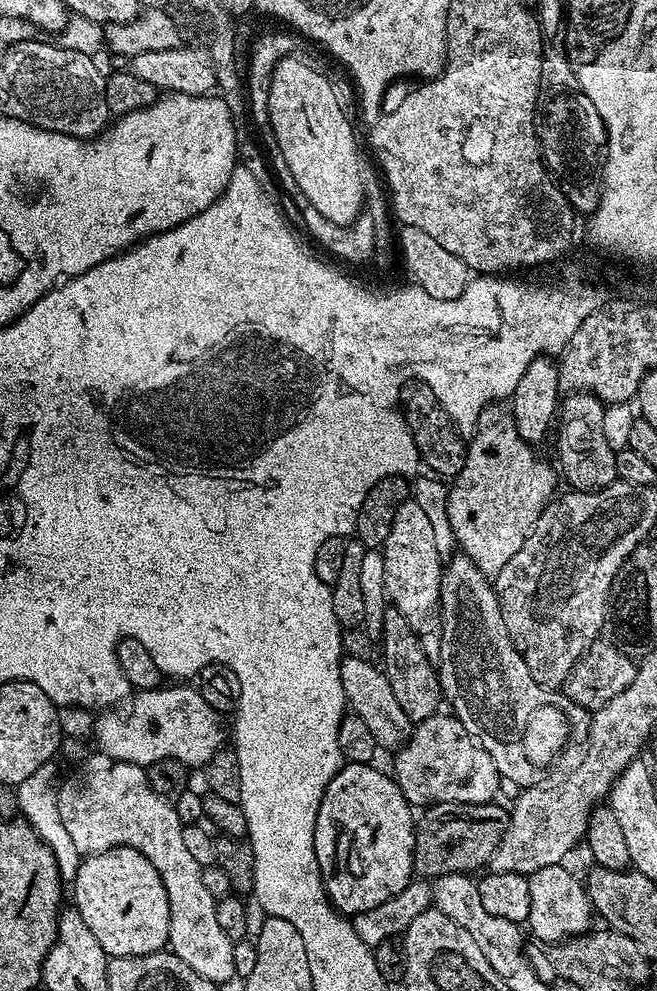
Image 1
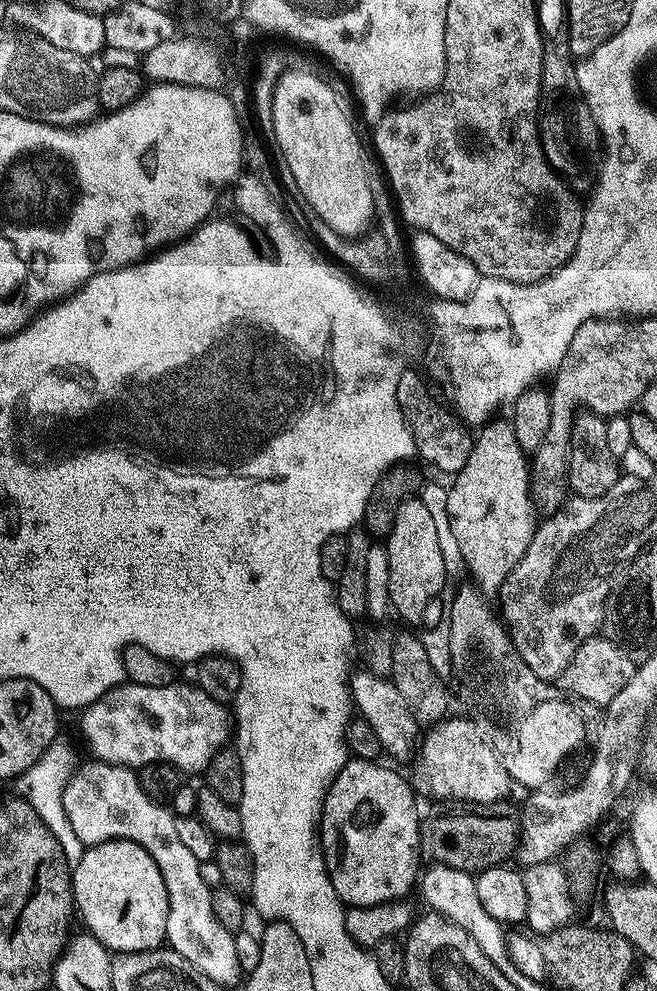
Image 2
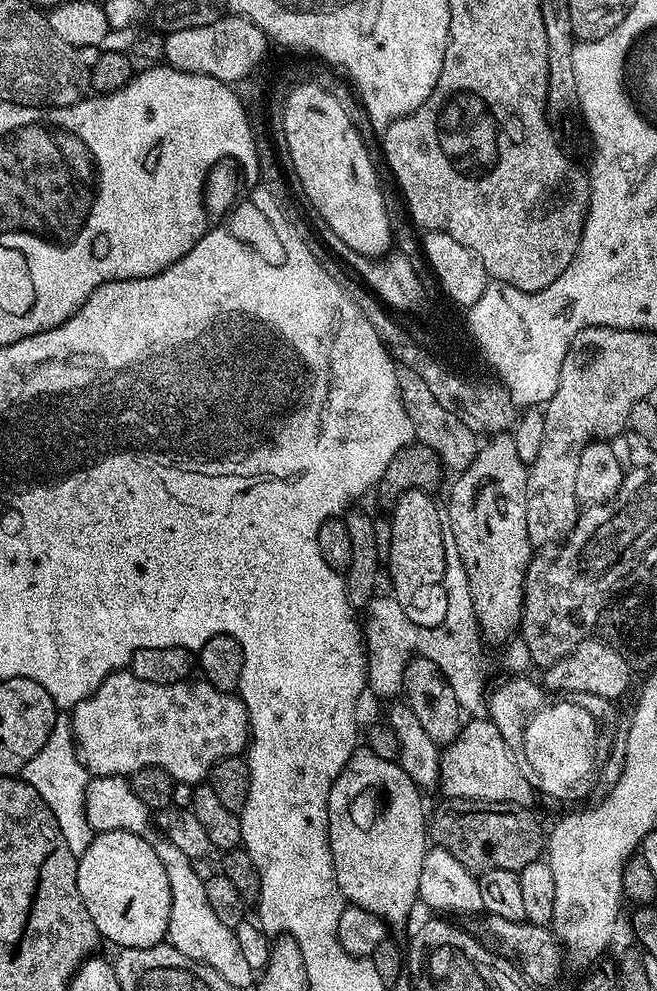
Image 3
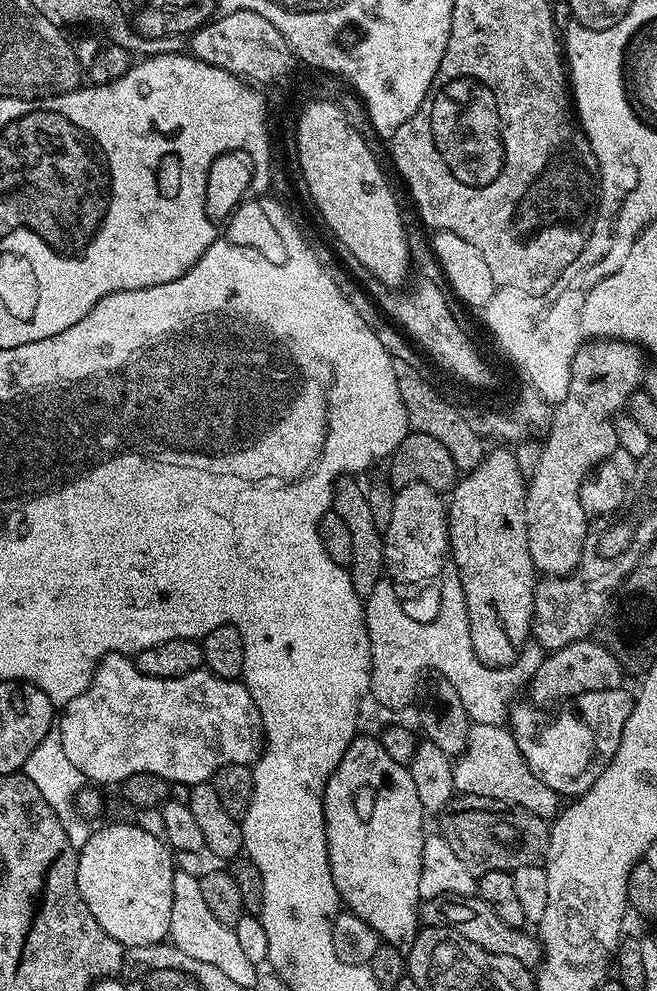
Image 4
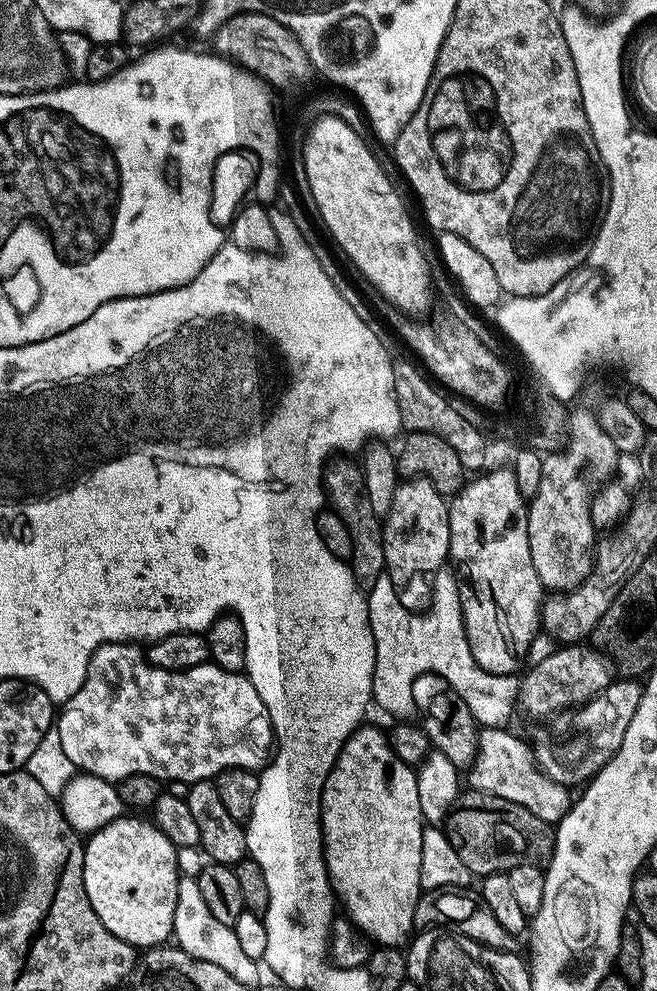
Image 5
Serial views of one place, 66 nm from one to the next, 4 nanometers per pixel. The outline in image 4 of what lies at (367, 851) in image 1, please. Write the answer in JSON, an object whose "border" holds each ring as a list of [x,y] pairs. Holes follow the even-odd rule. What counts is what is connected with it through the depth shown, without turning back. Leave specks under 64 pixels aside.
{"border":[[[357,735],[342,762],[330,774],[324,791],[324,829],[330,874],[343,907],[380,935],[381,941],[407,950],[421,927],[418,878],[426,813],[418,802],[414,778],[405,765],[394,762],[375,735]]]}

